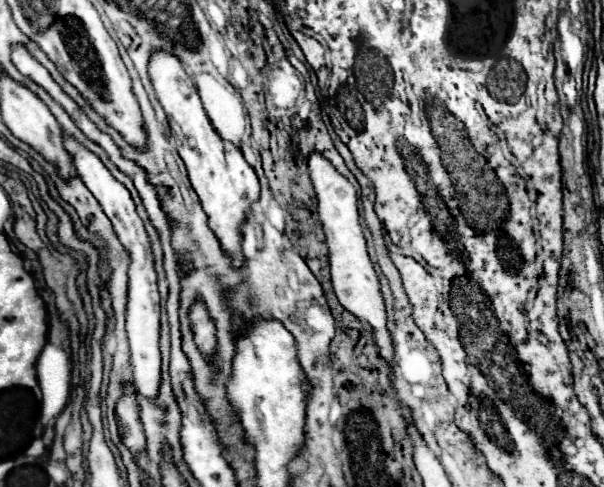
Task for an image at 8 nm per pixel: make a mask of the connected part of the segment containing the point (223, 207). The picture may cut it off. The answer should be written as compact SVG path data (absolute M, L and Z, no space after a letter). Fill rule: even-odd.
M156 51L150 57L148 73L152 79L152 85L156 89L158 101L164 107L168 115L168 123L172 129L172 135L178 145L178 155L182 157L188 179L192 183L192 189L196 191L200 205L204 213L208 215L208 227L220 241L222 251L230 257L232 267L240 269L244 267L244 253L242 253L242 227L246 221L246 213L254 201L260 197L260 183L254 173L254 169L244 161L240 149L236 149L230 141L220 139L212 123L208 121L208 115L204 113L202 101L186 75L182 63L178 57L170 53Z

